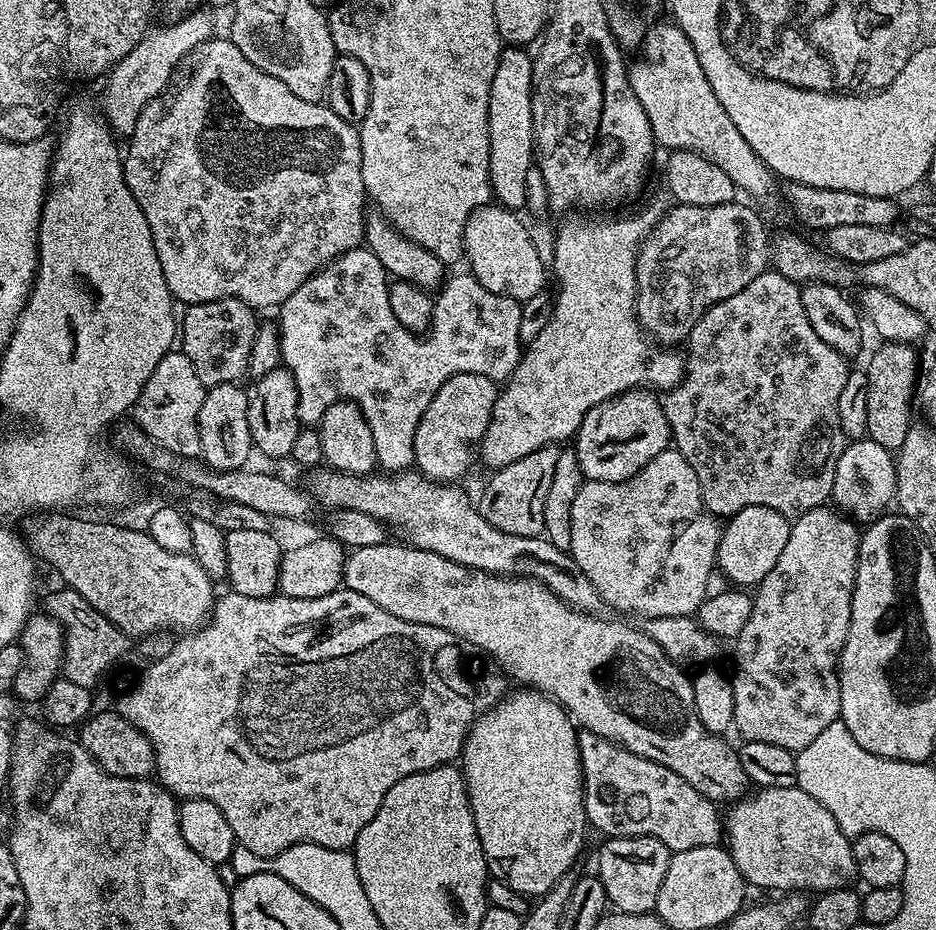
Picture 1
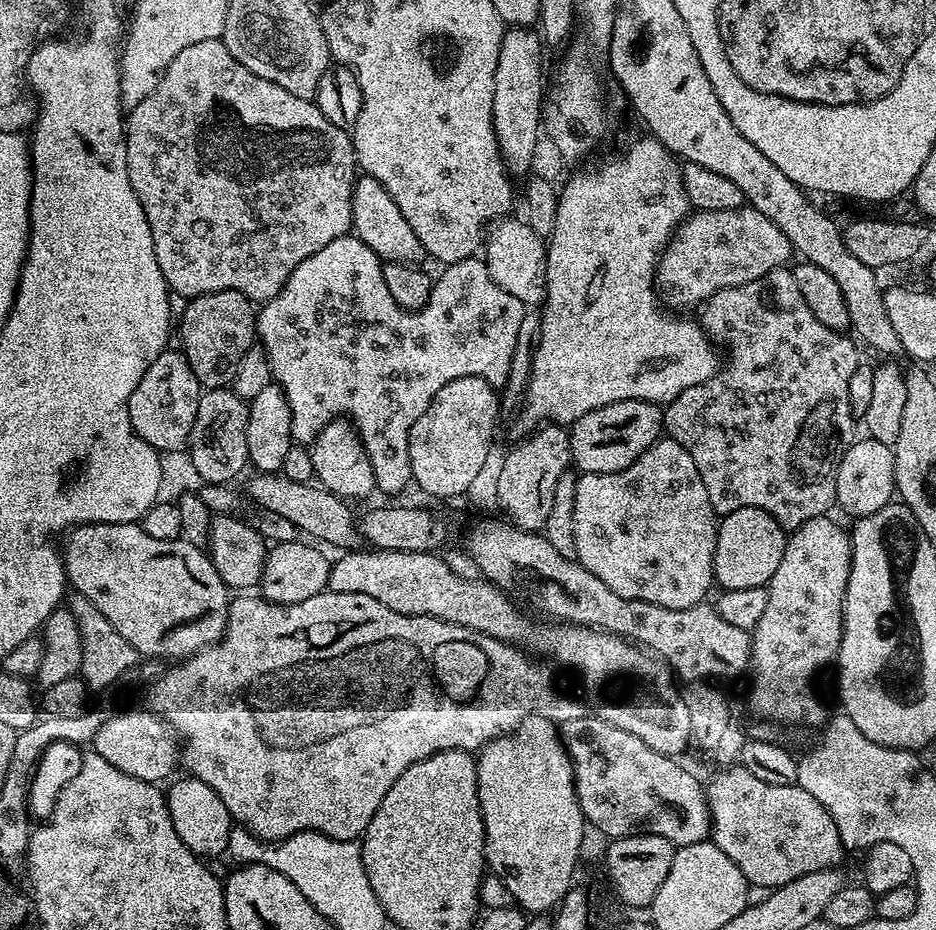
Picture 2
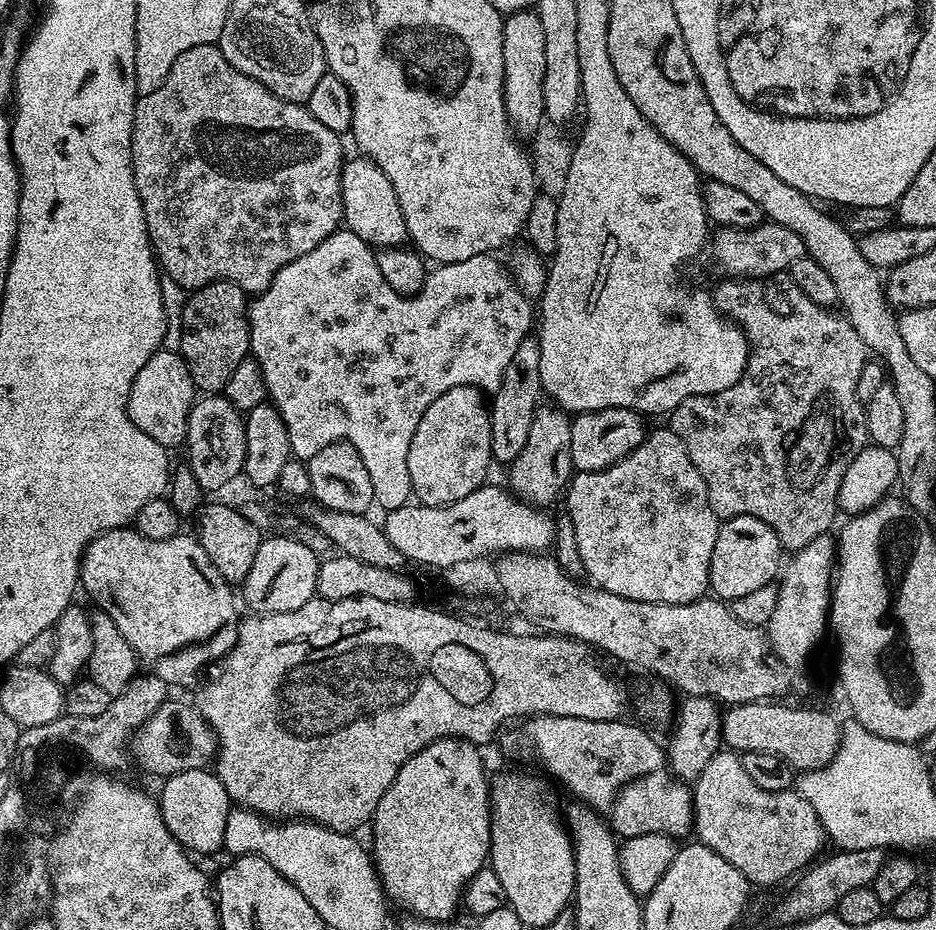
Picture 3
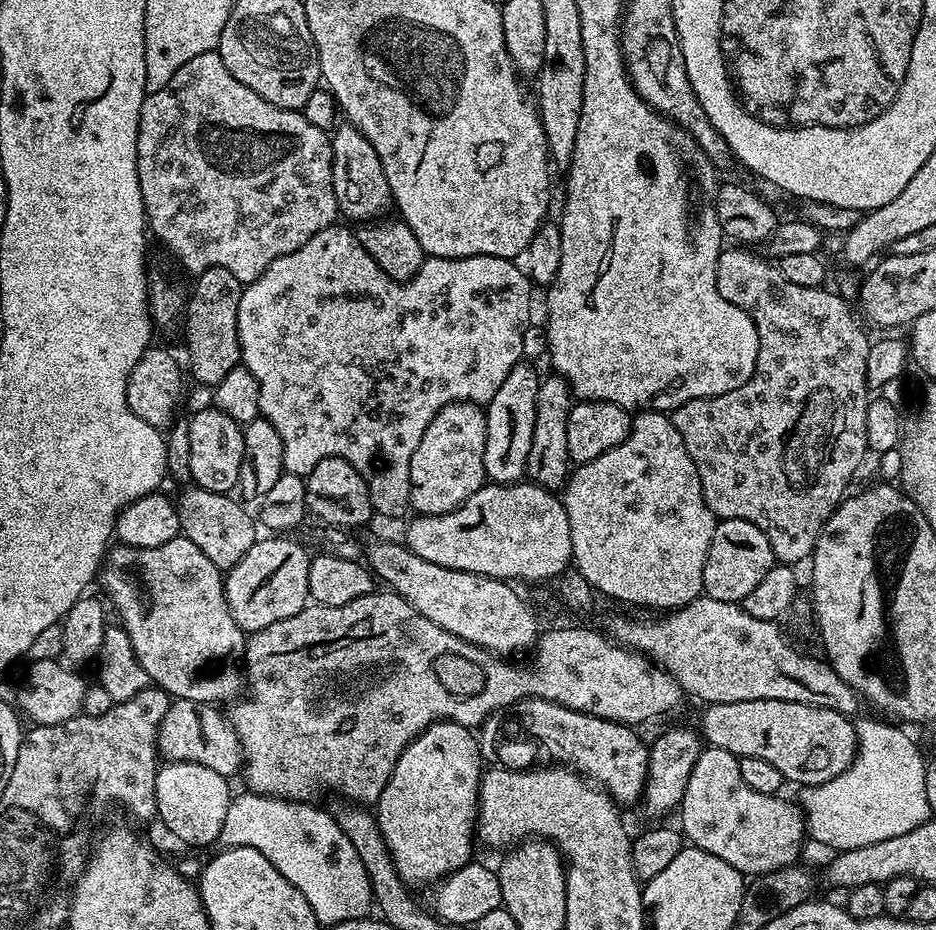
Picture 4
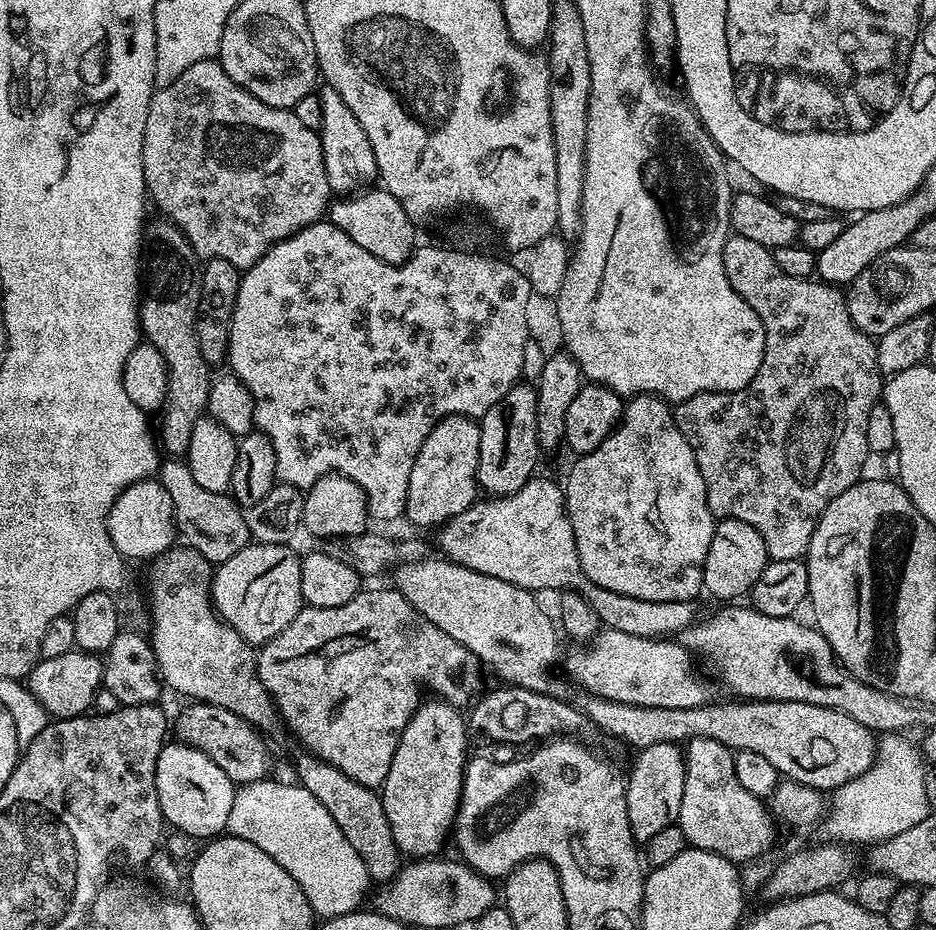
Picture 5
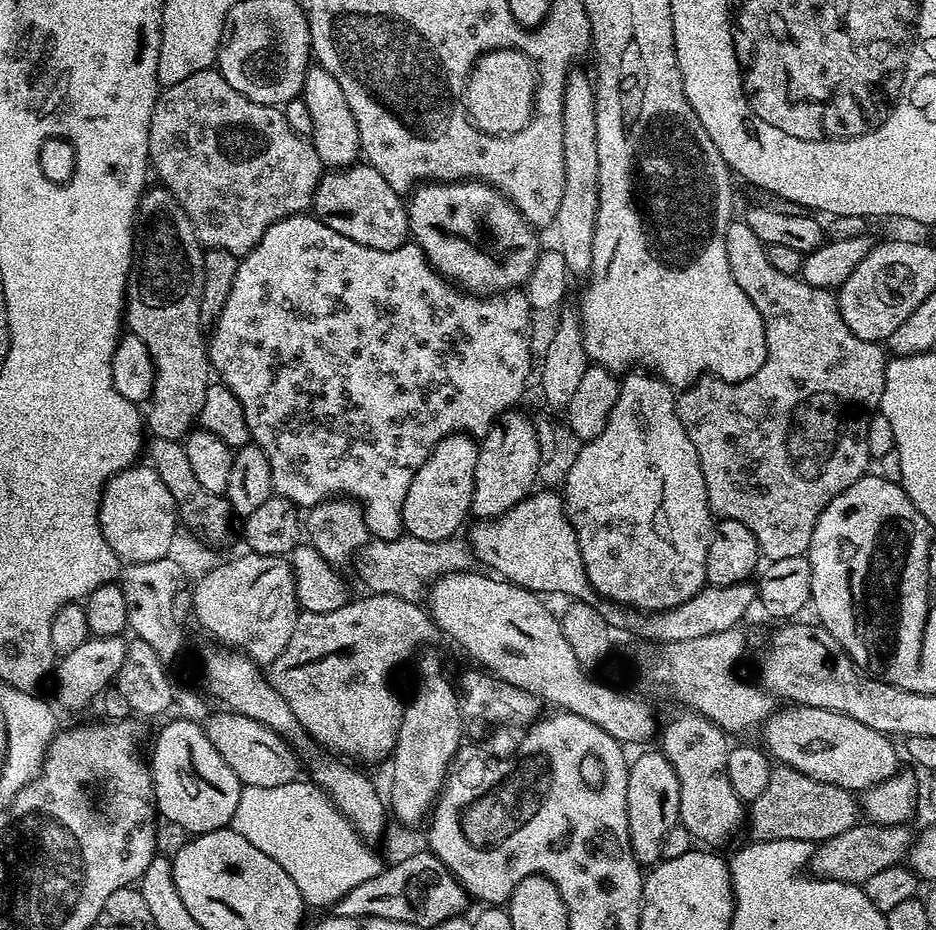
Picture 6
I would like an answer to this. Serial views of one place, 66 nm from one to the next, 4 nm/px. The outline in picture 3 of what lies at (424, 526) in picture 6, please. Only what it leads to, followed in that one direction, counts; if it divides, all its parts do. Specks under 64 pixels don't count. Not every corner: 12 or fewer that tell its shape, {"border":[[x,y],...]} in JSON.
{"border":[[474,386],[438,394],[406,454],[412,496],[446,506],[493,467]]}

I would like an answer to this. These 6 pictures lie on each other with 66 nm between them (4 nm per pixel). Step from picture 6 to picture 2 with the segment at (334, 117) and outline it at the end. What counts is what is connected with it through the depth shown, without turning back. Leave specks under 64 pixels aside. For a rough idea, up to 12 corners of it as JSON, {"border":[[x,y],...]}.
{"border":[[373,176],[352,191],[352,232],[381,261],[425,259],[398,202]]}

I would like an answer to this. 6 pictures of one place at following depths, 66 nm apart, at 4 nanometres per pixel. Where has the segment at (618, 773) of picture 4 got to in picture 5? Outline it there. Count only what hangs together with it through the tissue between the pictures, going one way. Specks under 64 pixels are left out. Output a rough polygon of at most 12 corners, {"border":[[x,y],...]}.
{"border":[[516,685],[485,691],[468,724],[529,744],[589,727],[566,700]]}

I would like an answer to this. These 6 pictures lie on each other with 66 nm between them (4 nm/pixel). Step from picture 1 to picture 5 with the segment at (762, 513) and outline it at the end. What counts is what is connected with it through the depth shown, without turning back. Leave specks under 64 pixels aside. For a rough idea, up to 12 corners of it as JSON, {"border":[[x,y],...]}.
{"border":[[721,519],[703,591],[747,597],[769,562],[754,526]]}

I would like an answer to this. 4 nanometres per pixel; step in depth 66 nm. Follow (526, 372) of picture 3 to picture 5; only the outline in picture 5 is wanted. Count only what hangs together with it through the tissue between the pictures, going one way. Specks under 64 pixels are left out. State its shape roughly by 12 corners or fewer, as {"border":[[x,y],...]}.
{"border":[[518,382],[479,417],[476,482],[489,497],[537,471],[536,390]]}

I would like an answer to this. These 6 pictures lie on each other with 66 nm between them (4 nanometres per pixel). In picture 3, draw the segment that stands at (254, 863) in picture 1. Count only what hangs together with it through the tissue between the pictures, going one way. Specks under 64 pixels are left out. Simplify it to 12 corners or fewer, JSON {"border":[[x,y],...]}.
{"border":[[248,808],[226,818],[229,857],[266,858],[306,902],[376,896],[355,835]]}

